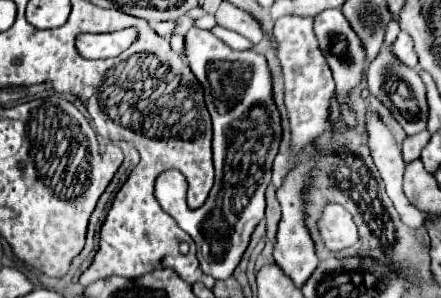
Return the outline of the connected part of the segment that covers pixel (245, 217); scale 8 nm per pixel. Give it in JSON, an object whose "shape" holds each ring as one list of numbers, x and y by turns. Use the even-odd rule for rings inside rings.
{"shape":[[190,28,186,34,186,60,194,76,204,88,206,108,212,116,212,130,214,130,212,152,214,152,216,184,206,204,200,210,192,212,192,210,186,210,184,184,180,184,178,172,166,170,156,178,156,198,162,210,168,210,168,214,178,222,178,226,184,232,188,232,196,242,197,258,202,271,215,279,226,280,228,276,232,276,244,250,248,248,250,234,254,232,256,224,264,218,264,208,266,208,264,192,272,180,272,162,278,154,280,140,282,140,282,120,280,120,280,112,272,94,272,74,262,54,254,50,236,52,228,44,224,44,220,38,216,38,210,30]]}

